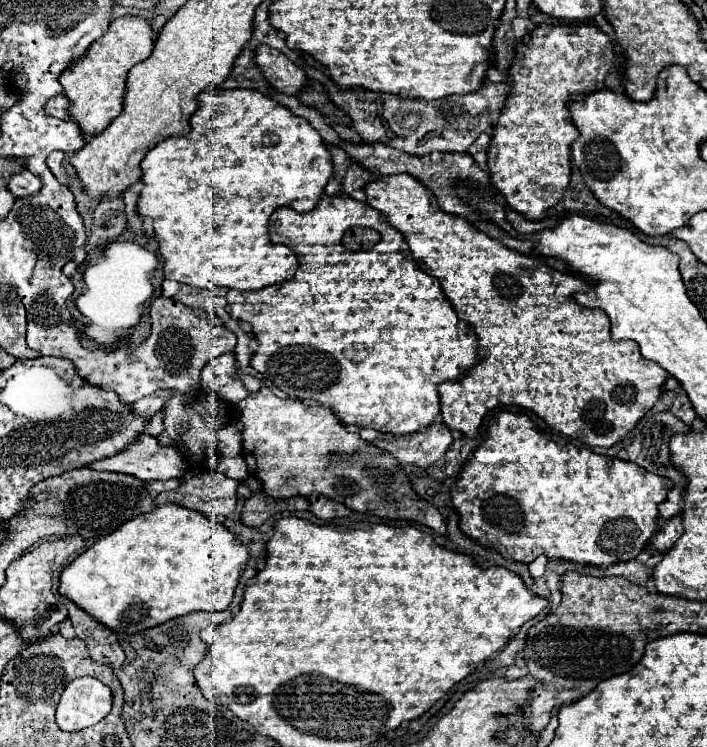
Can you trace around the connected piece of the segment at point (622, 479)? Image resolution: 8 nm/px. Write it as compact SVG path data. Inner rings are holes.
M497 410L491 416L491 420L495 420L495 422L487 424L487 438L473 452L473 456L467 460L467 464L461 468L459 478L457 478L455 486L451 488L451 502L453 502L455 510L459 512L459 526L469 538L473 538L483 548L497 550L503 558L511 558L511 560L523 562L523 564L533 562L541 554L545 554L547 558L561 558L561 560L577 562L577 564L593 564L593 566L599 566L599 568L607 568L609 564L637 558L637 554L645 548L645 544L649 542L649 538L653 536L653 532L659 526L657 524L657 514L659 514L657 506L667 498L669 488L673 488L673 482L669 478L651 474L651 472L643 470L641 466L637 466L633 462L625 462L625 460L619 460L619 458L611 458L611 462L609 462L609 458L605 458L605 456L601 456L601 454L597 454L589 448L577 448L569 442L551 440L545 434L541 434L537 430L537 426L531 420L527 420L527 416L521 414L521 412L501 412L501 410Z

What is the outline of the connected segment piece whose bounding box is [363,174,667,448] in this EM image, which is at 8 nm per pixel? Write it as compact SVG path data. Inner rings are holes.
M393 174L393 176L377 176L375 180L371 180L365 188L363 188L365 196L367 196L367 204L371 208L377 208L381 212L381 218L385 222L389 222L395 230L399 230L403 236L405 236L405 242L409 244L409 250L413 254L413 260L421 266L421 270L425 270L427 274L431 276L437 276L439 282L441 282L441 288L445 292L445 296L451 300L455 312L459 314L459 318L463 322L467 322L475 336L477 336L477 352L479 352L479 362L461 378L457 380L449 380L449 382L443 382L437 386L437 392L439 392L439 400L441 400L441 414L443 414L443 422L451 428L451 430L459 430L461 434L469 436L469 438L475 438L479 434L479 426L481 426L481 418L491 410L491 408L497 408L497 406L523 406L531 412L535 412L539 418L543 418L551 428L563 432L565 436L571 436L587 446L601 446L601 448L611 448L615 446L617 442L621 442L623 436L627 436L635 424L655 406L655 402L659 400L659 394L663 392L663 382L667 378L667 372L657 366L655 362L649 362L645 358L641 358L639 354L639 346L637 342L633 340L621 340L621 342L615 342L611 338L611 332L609 332L609 318L605 312L600 309L583 308L579 306L577 302L573 302L573 294L587 288L587 284L581 280L581 278L575 278L567 272L559 272L547 264L543 264L541 260L533 258L533 256L525 256L525 254L519 254L507 246L503 246L499 240L493 240L489 238L487 234L479 232L473 224L469 224L467 220L459 218L459 216L453 216L453 214L447 214L443 212L439 206L437 206L437 200L433 198L433 192L425 186L421 186L421 182L417 182L413 176L409 174Z

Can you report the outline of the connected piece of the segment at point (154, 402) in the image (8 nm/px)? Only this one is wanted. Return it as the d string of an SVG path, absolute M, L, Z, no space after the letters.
M159 390L157 394L151 394L151 396L147 396L147 398L137 400L137 402L131 406L131 410L133 410L135 414L139 414L141 418L153 418L153 416L163 408L165 398L169 398L169 390Z

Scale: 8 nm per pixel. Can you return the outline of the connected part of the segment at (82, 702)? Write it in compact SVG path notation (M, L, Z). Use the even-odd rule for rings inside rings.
M90 676L65 687L57 706L57 724L63 730L81 730L97 724L111 710L111 690Z

